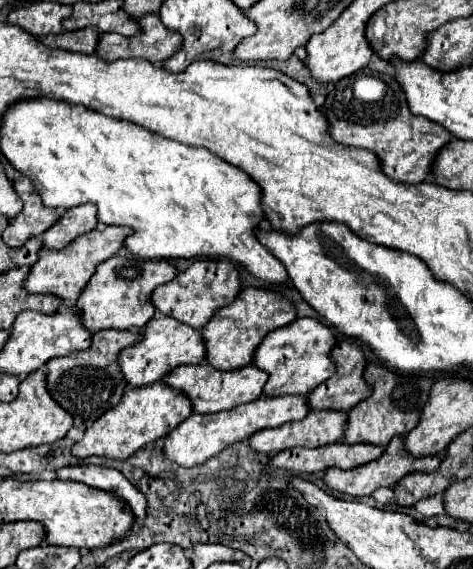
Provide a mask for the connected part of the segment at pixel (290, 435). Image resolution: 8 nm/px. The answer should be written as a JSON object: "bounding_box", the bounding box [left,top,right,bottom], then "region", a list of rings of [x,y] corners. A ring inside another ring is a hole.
{"bounding_box":[249,410,347,454],"region":[[[311,410],[311,412],[309,412],[303,420],[299,420],[299,422],[289,422],[289,424],[271,428],[271,430],[255,432],[255,434],[249,438],[249,446],[251,446],[255,452],[263,452],[263,454],[277,454],[277,452],[281,452],[281,450],[295,448],[295,446],[319,448],[319,446],[327,446],[327,444],[339,442],[341,436],[343,436],[345,424],[347,424],[347,414],[343,414],[343,412],[335,412],[335,410],[323,410],[323,412]]]}

